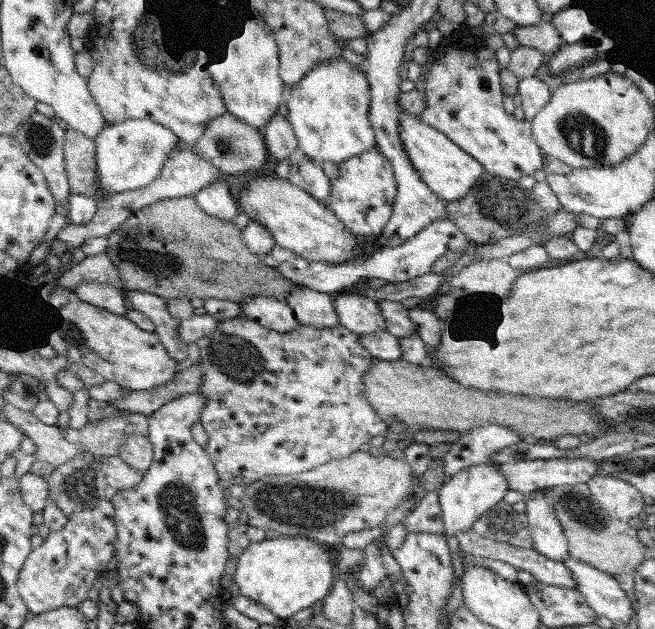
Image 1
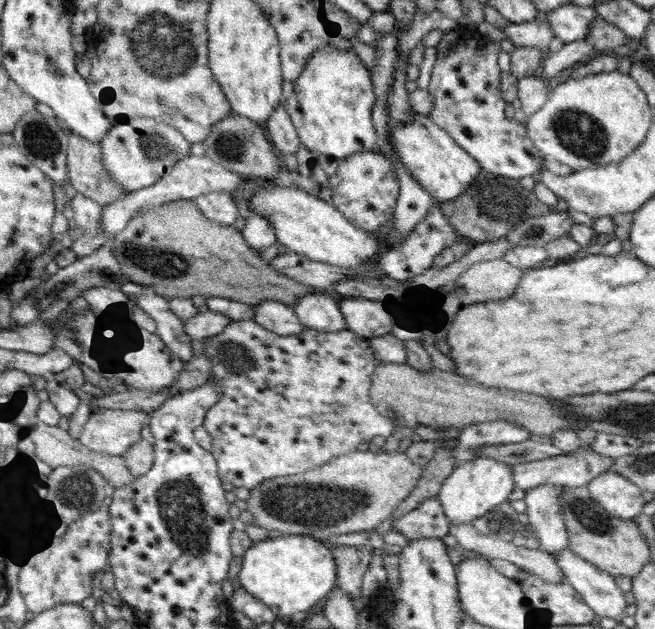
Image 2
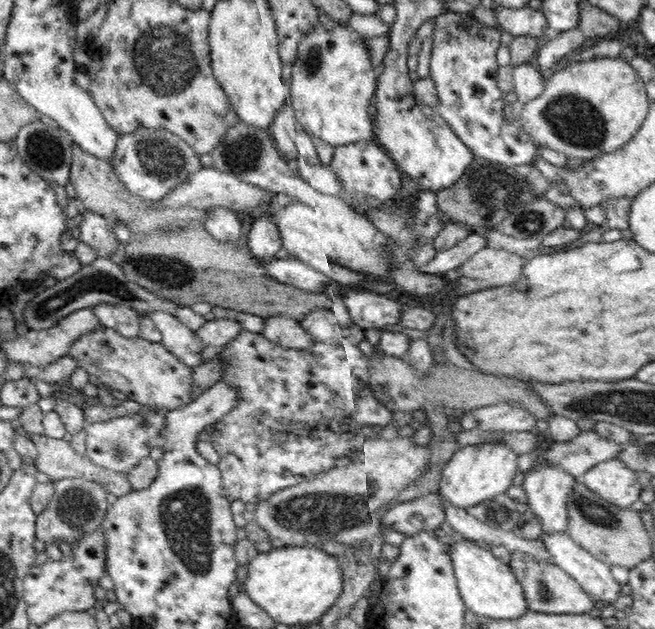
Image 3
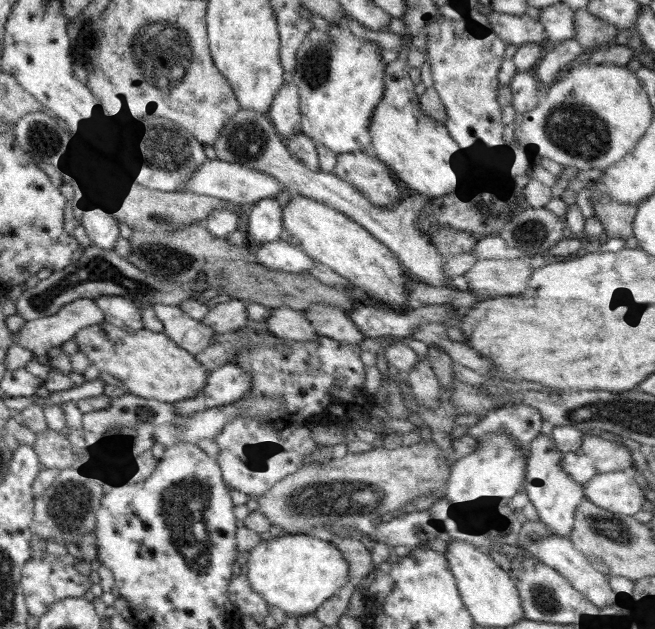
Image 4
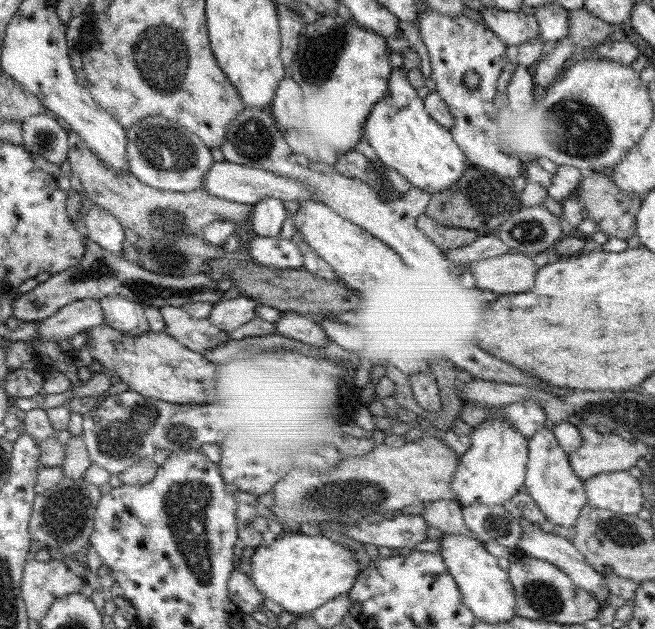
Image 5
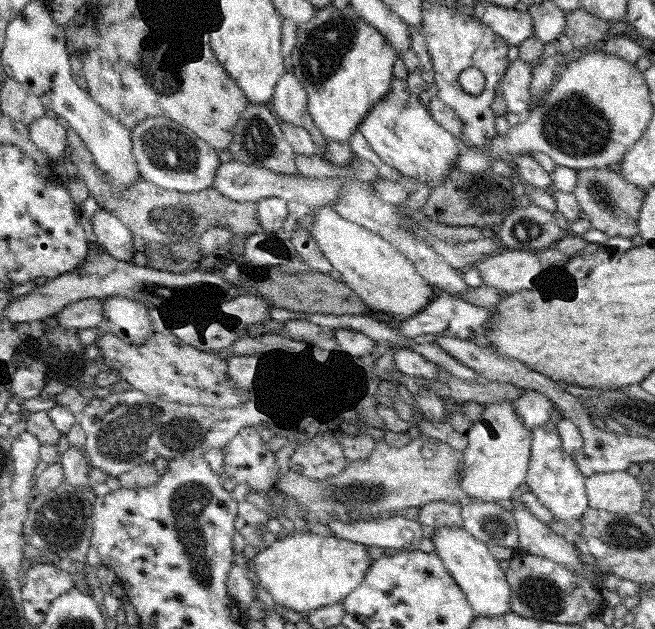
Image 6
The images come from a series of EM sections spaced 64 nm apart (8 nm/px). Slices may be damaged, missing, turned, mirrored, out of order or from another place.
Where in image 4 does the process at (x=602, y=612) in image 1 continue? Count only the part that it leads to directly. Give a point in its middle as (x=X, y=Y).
(x=559, y=553)

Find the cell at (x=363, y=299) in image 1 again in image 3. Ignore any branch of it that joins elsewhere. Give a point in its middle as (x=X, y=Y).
(x=368, y=310)

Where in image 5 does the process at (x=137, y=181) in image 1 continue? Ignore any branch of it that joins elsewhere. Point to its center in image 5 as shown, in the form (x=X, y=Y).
(x=164, y=154)

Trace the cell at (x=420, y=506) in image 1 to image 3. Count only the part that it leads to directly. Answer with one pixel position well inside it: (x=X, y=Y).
(x=427, y=513)

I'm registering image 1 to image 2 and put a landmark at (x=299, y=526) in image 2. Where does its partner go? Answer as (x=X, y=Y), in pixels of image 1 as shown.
(x=299, y=526)

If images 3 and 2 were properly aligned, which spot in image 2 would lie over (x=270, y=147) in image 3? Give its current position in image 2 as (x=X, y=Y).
(x=268, y=136)

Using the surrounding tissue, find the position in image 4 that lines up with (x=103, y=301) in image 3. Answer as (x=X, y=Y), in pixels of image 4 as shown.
(x=101, y=290)

